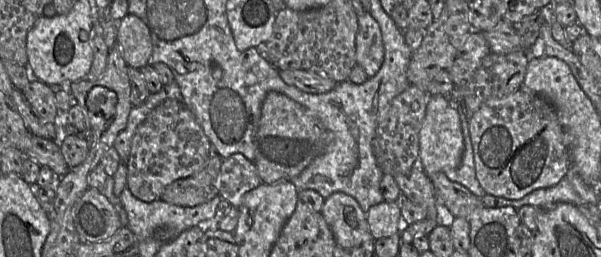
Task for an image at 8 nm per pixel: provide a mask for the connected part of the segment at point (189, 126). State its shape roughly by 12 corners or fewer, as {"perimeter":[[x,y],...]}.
{"perimeter":[[181,101],[139,124],[127,187],[144,202],[199,172],[213,145]]}

